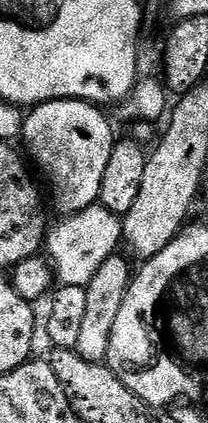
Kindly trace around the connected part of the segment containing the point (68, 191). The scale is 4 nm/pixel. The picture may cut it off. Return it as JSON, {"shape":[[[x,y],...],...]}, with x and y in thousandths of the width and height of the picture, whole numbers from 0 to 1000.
{"shape":[[[303,232],[149,253],[115,281],[106,338],[115,336],[120,348],[111,345],[111,352],[163,392],[173,381],[168,400],[178,404],[192,400],[231,418],[250,468],[269,475],[274,492],[293,496],[293,508],[370,506],[476,480],[490,416],[510,407],[510,388],[529,388],[529,359],[567,333],[563,319],[538,319],[538,298],[519,291],[514,274],[481,260],[495,258],[476,248],[433,241],[385,241],[365,232]]]}

